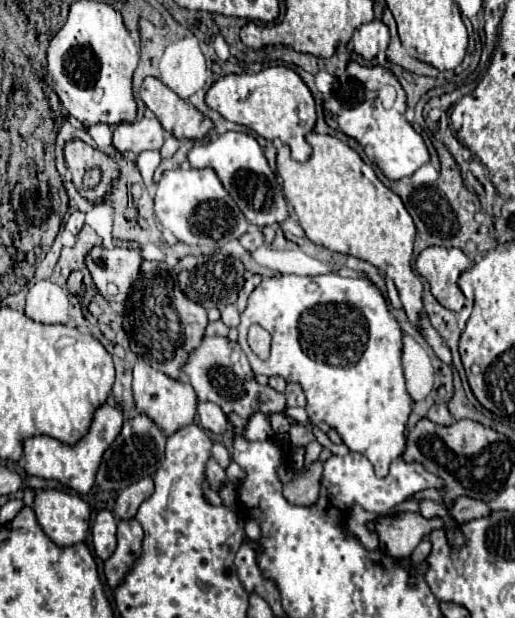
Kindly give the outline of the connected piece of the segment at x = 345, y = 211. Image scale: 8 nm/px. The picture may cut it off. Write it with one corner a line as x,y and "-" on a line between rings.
309,133
305,141
311,145
313,153
303,163
289,157
287,145
277,151
277,173
283,179
283,195
289,207
293,207
305,235
315,245
359,257
393,279
411,325
419,329
419,319
423,315
423,283
411,269
415,225
403,201
377,179
371,165
345,141
319,133

